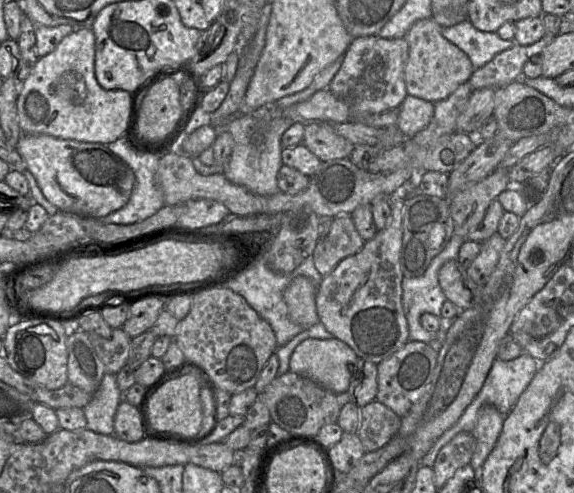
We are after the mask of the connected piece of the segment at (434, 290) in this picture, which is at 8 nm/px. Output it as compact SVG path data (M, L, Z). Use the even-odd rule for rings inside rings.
M454 234L447 246L432 260L430 266L421 277L404 277L402 281L402 305L409 328L409 340L430 343L437 339L438 332L429 332L423 328L420 318L424 313L430 313L438 317L441 316L441 309L447 300L438 280L441 267L450 260L457 260L461 245L466 238Z

